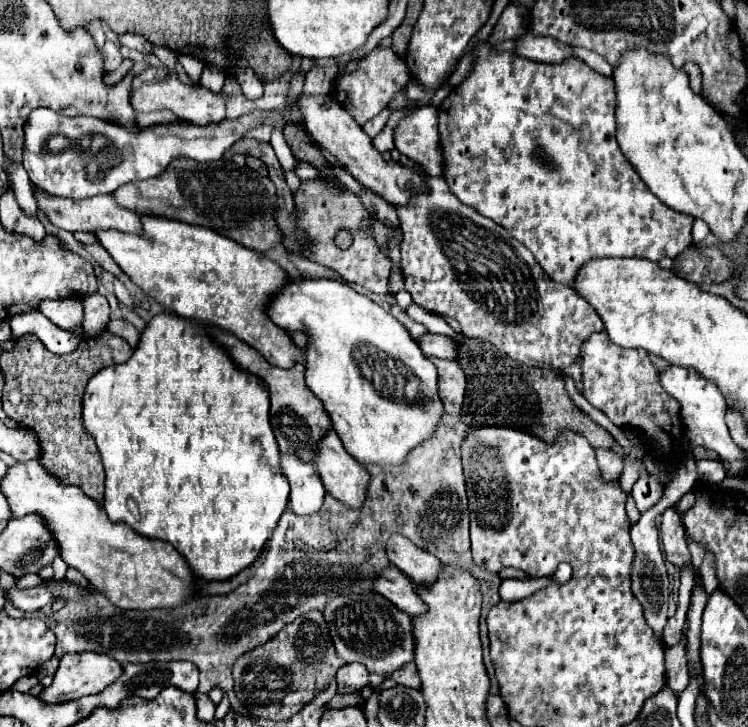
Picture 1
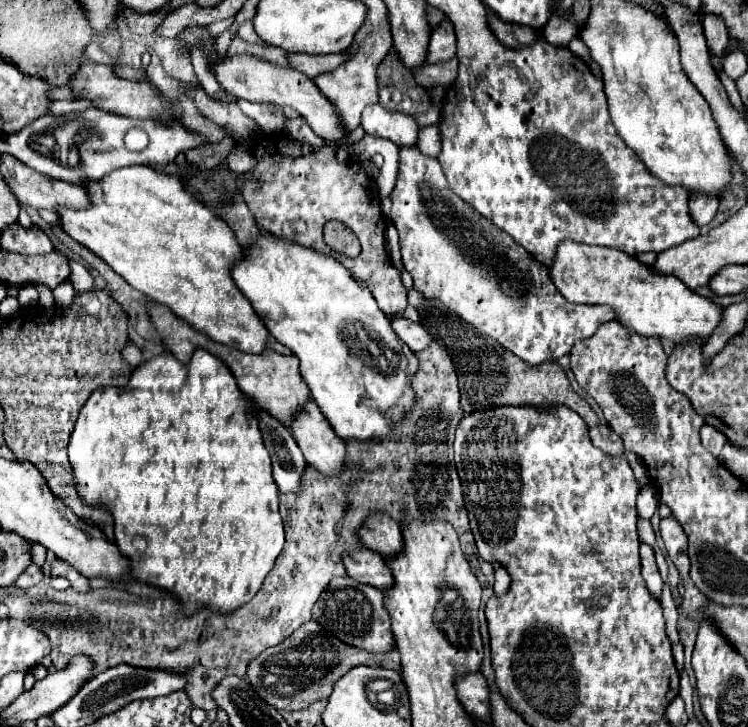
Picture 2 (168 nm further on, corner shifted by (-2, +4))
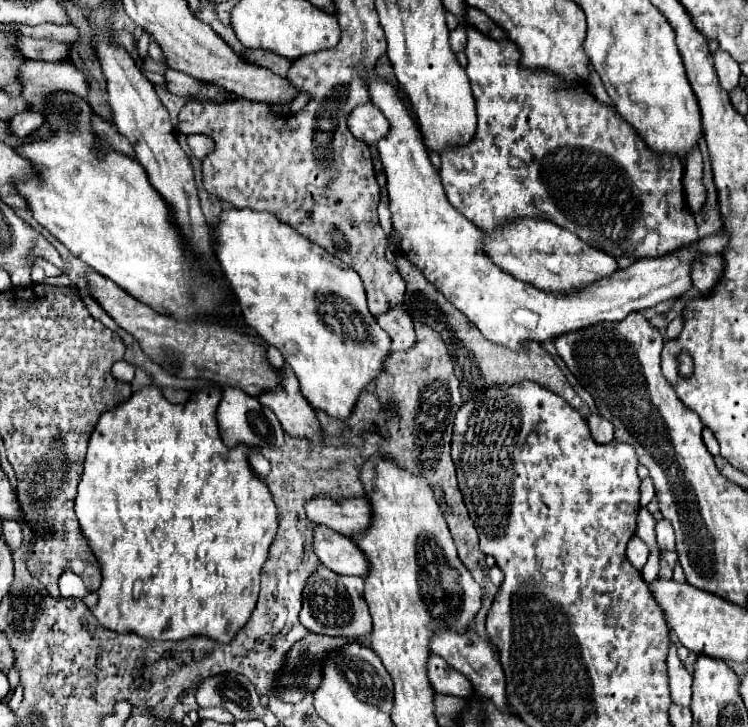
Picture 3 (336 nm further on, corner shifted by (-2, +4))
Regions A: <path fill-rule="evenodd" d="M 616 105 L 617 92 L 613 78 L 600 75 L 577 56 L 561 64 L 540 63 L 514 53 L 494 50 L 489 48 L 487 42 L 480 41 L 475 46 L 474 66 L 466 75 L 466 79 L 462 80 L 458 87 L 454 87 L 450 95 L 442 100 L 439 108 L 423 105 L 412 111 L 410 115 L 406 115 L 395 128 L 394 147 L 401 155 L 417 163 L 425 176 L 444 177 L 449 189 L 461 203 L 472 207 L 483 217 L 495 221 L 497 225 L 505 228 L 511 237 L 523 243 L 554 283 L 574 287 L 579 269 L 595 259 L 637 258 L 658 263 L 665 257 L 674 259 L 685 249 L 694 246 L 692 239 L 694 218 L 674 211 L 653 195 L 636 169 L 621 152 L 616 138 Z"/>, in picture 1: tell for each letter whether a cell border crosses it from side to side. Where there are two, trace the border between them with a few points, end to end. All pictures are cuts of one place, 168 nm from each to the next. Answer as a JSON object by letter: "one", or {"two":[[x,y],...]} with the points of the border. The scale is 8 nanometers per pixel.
{"A":{"two":[[438,108],[437,133],[440,137],[441,153],[444,156],[444,176]]}}

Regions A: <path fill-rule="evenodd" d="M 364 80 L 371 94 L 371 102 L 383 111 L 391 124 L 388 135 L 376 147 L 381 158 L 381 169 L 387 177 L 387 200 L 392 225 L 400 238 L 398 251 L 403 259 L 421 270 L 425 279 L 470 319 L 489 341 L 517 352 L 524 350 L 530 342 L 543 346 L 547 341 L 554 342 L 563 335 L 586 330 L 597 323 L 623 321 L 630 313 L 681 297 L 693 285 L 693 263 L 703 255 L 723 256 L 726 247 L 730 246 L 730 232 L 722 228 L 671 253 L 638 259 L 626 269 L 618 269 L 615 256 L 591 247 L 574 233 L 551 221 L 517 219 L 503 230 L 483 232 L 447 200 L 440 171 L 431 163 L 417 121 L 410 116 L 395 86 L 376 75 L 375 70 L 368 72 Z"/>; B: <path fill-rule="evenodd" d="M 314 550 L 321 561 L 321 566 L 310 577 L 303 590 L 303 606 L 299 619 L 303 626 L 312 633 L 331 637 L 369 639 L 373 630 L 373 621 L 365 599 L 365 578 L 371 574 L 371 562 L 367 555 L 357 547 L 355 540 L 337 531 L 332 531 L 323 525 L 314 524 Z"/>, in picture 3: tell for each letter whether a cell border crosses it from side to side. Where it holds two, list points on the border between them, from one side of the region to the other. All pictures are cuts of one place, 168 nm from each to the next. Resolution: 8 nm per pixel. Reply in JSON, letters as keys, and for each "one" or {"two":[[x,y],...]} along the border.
{"A":{"two":[[484,232],[483,247],[496,264],[516,278],[549,293],[580,291],[618,269]]},"B":{"two":[[322,565],[339,574],[357,575],[364,578]]}}

